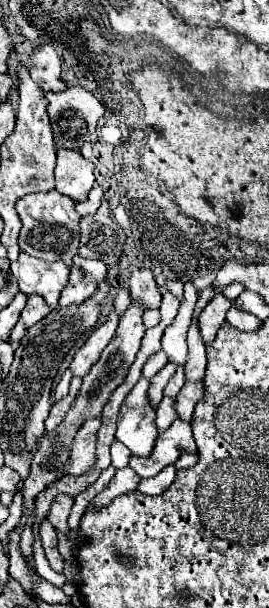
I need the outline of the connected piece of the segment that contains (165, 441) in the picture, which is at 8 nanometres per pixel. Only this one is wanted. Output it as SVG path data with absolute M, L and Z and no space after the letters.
M176 418L168 430L158 434L156 446L150 456L146 456L146 458L132 456L130 458L130 468L142 478L152 478L152 476L160 474L160 470L164 466L174 464L182 452L196 454L196 444L192 438L190 422Z

